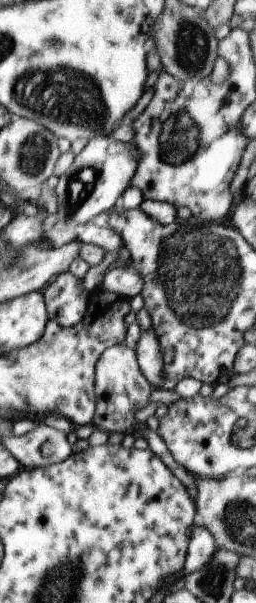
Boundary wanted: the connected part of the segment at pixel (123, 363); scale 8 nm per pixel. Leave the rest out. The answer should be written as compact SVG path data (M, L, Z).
M124 343L104 349L94 365L94 429L102 429L109 434L121 434L123 437L127 434L137 434L138 424L133 415L149 403L151 392L149 382L140 373L133 350L127 348Z

